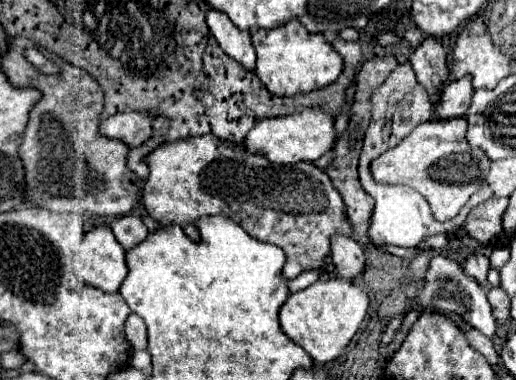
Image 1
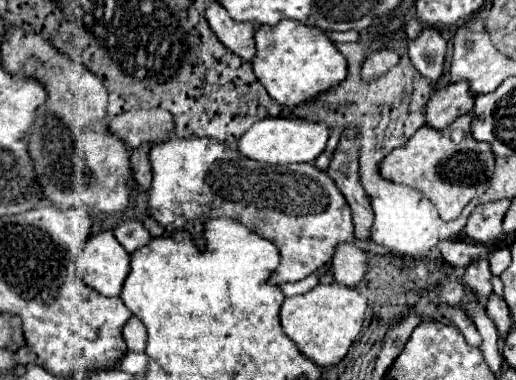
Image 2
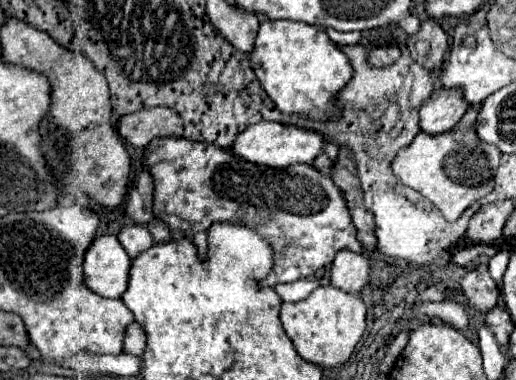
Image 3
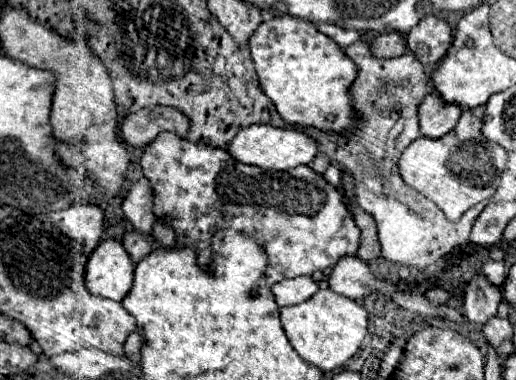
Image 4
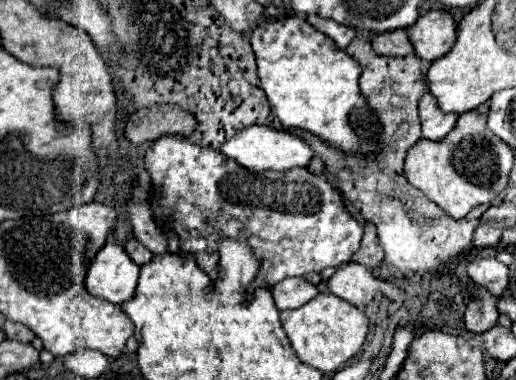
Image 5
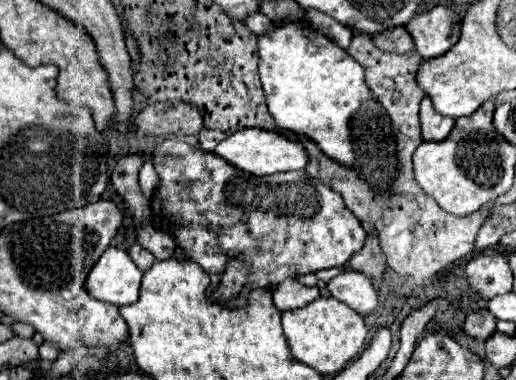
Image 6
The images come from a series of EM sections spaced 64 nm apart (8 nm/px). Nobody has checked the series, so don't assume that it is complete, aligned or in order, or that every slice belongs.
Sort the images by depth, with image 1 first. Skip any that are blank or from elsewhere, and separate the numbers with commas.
1, 2, 3, 4, 5, 6

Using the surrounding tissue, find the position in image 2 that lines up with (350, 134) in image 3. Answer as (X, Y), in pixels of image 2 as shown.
(350, 134)

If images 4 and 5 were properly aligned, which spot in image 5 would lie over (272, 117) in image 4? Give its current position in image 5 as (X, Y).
(272, 117)

